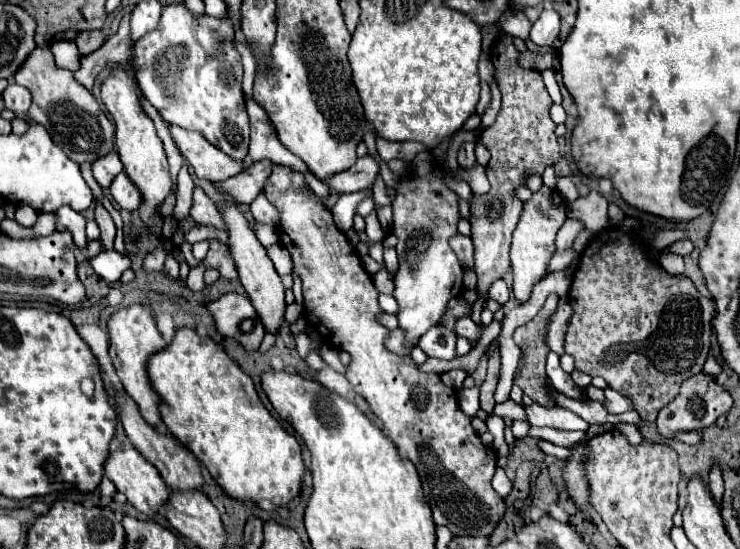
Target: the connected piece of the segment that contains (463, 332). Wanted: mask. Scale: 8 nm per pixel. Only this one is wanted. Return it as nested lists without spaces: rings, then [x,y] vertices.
[[[467,316],[467,318],[461,318],[461,320],[457,322],[457,336],[463,336],[463,338],[467,338],[471,344],[475,344],[475,342],[479,340],[481,332],[477,332],[477,324]]]

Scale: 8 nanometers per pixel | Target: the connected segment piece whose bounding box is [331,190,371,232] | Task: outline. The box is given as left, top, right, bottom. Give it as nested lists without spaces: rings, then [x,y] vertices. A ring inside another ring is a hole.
[[[371,190],[367,192],[351,192],[351,194],[341,194],[341,198],[337,200],[337,204],[333,206],[331,214],[335,218],[335,224],[339,230],[347,232],[349,228],[353,228],[353,214],[357,204],[363,200],[363,196],[371,194]]]

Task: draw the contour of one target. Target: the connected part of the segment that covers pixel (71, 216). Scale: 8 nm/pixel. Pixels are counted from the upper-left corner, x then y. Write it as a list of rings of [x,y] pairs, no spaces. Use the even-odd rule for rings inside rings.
[[[63,206],[57,210],[57,230],[67,230],[73,234],[73,240],[79,248],[87,248],[87,236],[85,236],[85,218],[71,210],[69,206]]]

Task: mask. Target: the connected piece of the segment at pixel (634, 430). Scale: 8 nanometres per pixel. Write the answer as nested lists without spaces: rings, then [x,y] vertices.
[[[618,423],[615,425],[615,429],[624,434],[632,446],[637,446],[643,441],[641,432],[634,424]]]

